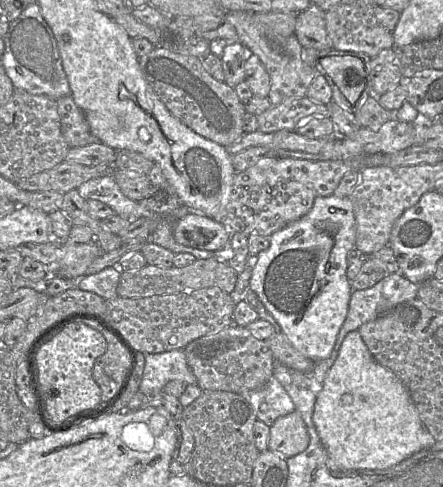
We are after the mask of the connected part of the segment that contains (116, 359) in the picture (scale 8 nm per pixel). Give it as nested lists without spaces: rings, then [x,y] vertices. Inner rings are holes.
[[[103,334],[107,341],[107,349],[95,360],[92,373],[93,379],[102,390],[101,400],[106,400],[121,385],[131,362],[131,353],[112,334]]]

